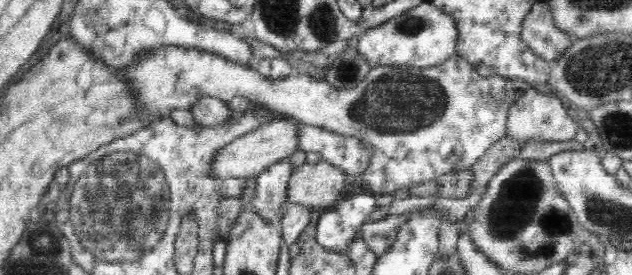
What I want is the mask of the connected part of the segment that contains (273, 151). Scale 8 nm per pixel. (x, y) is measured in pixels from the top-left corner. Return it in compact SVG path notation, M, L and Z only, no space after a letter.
M295 118L269 121L253 129L251 133L233 139L219 150L215 161L210 165L210 177L213 182L239 177L257 177L265 168L275 162L291 157L299 149L299 127L302 123Z

